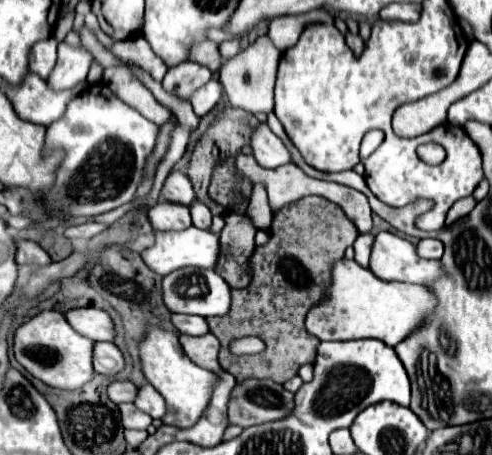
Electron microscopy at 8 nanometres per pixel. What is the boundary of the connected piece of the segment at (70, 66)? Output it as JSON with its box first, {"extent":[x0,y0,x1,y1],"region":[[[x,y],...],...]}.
{"extent":[47,43,93,91],"region":[[[59,43],[59,57],[57,65],[53,67],[47,83],[53,87],[53,91],[63,91],[75,87],[79,81],[85,81],[89,73],[93,57],[89,51],[81,47],[71,47],[65,43]]]}

